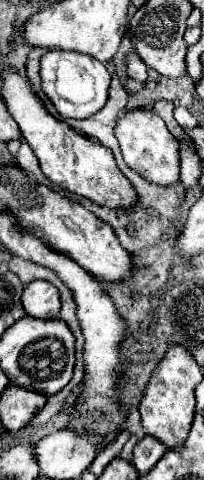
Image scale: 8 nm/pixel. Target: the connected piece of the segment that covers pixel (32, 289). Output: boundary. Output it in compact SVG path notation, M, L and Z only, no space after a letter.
M33 280L25 286L21 296L23 308L35 318L55 318L59 314L59 290L47 280Z

